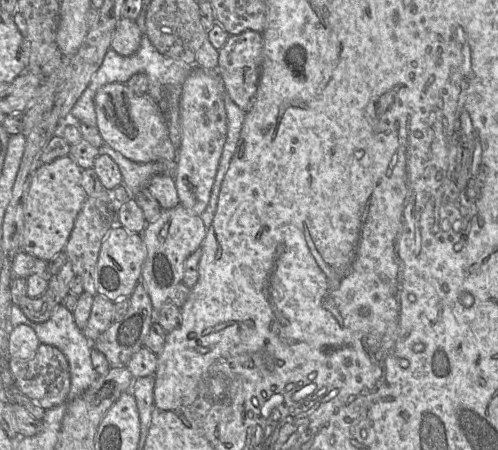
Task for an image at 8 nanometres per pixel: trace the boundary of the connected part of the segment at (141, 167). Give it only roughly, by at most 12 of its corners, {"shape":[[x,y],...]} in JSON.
{"shape":[[107,144],[98,148],[118,165],[122,184],[136,197],[156,174],[173,172],[163,162],[137,163]]}

